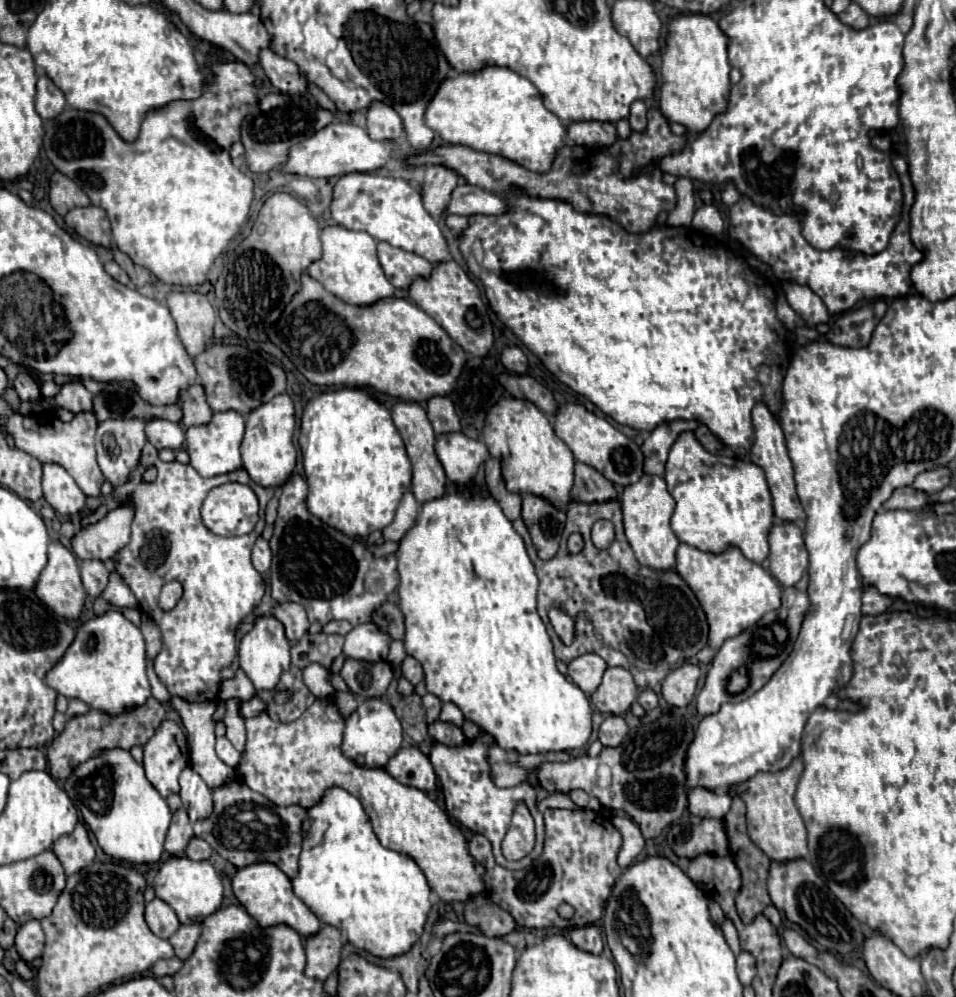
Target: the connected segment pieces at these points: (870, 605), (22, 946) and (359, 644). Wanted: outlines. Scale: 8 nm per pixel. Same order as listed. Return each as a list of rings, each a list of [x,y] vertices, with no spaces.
[[[863,586],[863,614],[881,614],[889,606],[893,606],[895,598],[881,594],[875,586]]]
[[[29,920],[19,926],[17,938],[15,938],[15,948],[27,964],[43,952],[43,946],[45,946],[45,936],[43,936],[43,928],[41,928],[39,920]]]
[[[359,624],[355,626],[347,636],[345,636],[345,648],[343,654],[355,660],[365,660],[365,662],[379,662],[387,660],[389,654],[389,644],[387,632],[379,632],[375,624]]]

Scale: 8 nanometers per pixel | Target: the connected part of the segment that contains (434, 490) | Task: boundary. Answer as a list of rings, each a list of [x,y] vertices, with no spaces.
[[[395,402],[393,408],[391,408],[391,416],[393,416],[397,432],[401,434],[403,442],[405,442],[407,456],[409,456],[411,466],[413,466],[411,490],[413,490],[417,502],[423,504],[427,500],[435,500],[435,498],[443,496],[445,484],[447,484],[447,476],[443,472],[441,462],[435,456],[435,432],[431,428],[431,422],[427,418],[425,408],[421,404],[417,404],[417,402]]]

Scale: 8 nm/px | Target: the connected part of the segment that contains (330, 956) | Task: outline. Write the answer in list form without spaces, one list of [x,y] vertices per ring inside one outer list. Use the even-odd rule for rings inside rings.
[[[323,924],[317,934],[305,938],[307,952],[305,974],[311,978],[327,980],[327,976],[339,966],[341,948],[343,948],[341,932],[335,926]]]

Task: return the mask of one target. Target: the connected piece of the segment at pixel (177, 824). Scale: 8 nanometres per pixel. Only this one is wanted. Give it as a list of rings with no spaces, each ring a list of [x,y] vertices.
[[[179,808],[179,810],[173,812],[171,826],[169,826],[167,840],[165,840],[165,850],[171,856],[185,856],[185,846],[191,838],[193,838],[191,820],[189,820],[187,812],[183,808]]]

